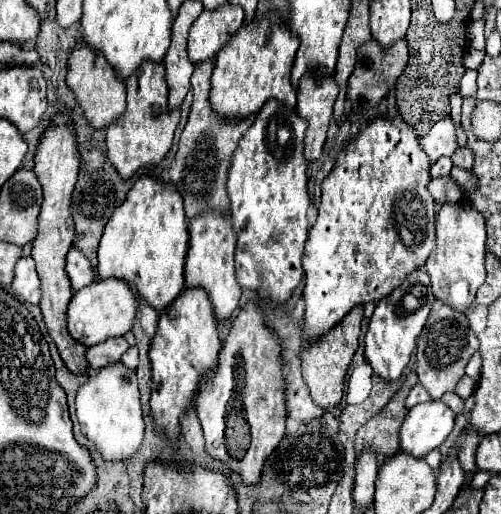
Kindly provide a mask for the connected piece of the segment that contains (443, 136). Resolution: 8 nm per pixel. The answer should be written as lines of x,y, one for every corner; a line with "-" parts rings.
451,116
435,122
433,128
429,130
429,134
425,134
421,138
421,146
427,152
427,156
431,158
431,162
439,160
441,156
453,156
453,152
457,150
459,144
457,144
455,124
453,124

